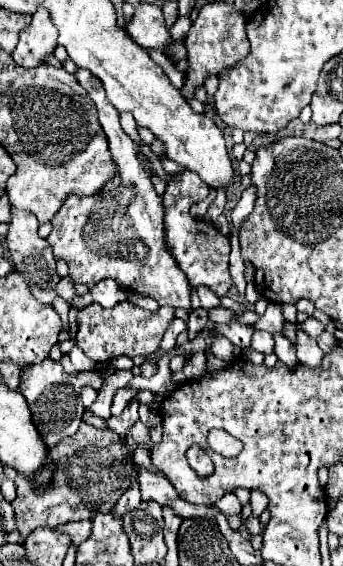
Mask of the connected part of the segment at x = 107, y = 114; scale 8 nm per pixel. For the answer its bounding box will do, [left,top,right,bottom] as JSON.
[47,68,191,312]

